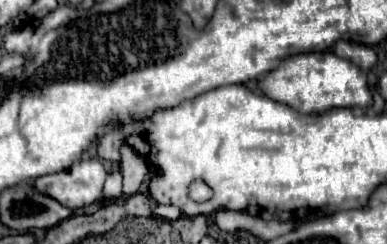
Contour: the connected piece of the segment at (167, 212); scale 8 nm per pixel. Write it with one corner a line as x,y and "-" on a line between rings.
156,205
152,209
152,215
158,215
158,217
168,219
168,221
176,221
176,219
182,217
182,211
178,207
174,207
174,205

